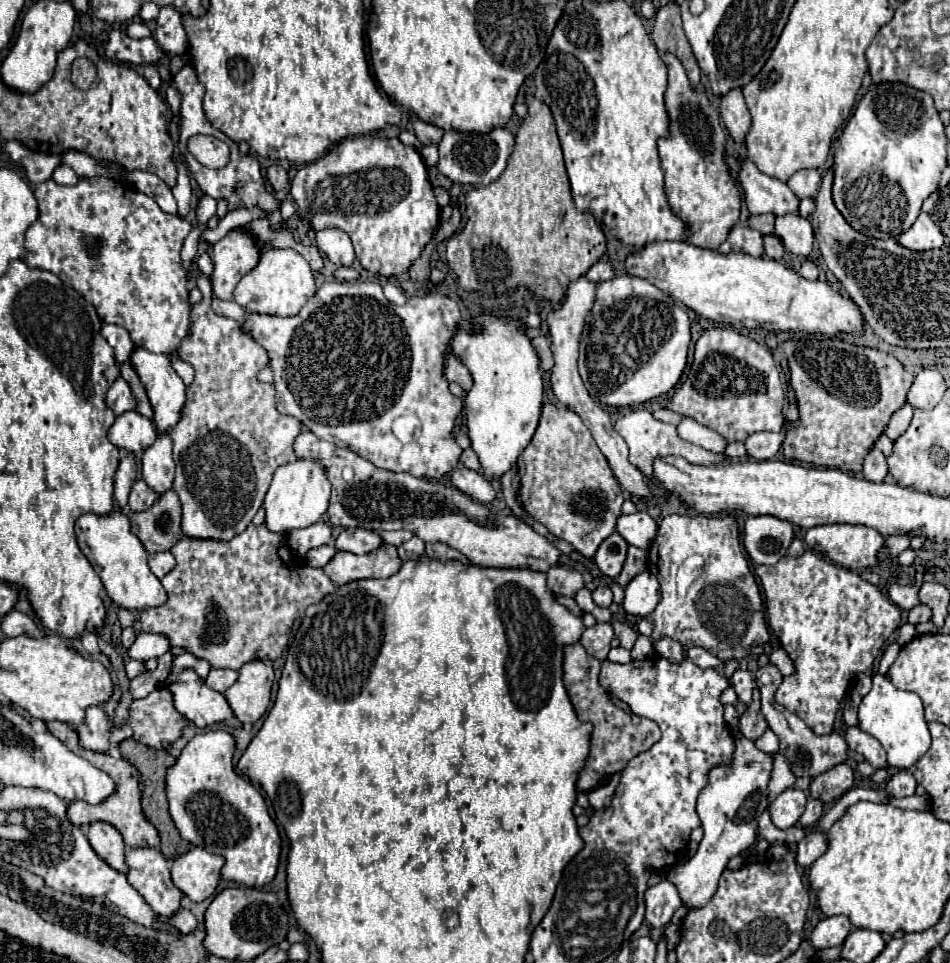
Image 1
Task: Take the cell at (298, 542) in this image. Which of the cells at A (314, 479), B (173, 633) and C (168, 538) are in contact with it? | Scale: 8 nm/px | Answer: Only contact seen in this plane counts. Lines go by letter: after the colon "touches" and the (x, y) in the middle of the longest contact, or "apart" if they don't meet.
A: touches (305, 526)
B: touches (289, 547)
C: apart

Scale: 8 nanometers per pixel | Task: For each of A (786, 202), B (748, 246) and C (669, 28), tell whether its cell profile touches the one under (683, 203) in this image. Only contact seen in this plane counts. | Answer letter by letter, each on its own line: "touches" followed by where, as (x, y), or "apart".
A: touches (740, 189)
B: touches (727, 234)
C: touches (683, 67)

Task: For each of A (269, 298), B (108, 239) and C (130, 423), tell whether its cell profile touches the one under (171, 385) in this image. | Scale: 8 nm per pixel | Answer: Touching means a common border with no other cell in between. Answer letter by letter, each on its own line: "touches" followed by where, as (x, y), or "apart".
A: apart
B: touches (153, 352)
C: touches (154, 427)

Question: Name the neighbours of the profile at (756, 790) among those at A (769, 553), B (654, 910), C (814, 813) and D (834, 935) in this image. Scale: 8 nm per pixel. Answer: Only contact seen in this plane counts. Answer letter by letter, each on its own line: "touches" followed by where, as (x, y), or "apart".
A: apart
B: touches (675, 888)
C: apart
D: apart

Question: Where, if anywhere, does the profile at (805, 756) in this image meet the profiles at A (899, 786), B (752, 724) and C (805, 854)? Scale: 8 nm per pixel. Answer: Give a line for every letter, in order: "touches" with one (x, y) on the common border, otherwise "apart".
A: apart
B: touches (760, 707)
C: apart

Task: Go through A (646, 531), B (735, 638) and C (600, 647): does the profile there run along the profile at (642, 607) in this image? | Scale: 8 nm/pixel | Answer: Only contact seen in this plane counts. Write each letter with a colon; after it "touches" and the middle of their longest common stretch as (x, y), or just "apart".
A: apart
B: touches (659, 588)
C: apart

